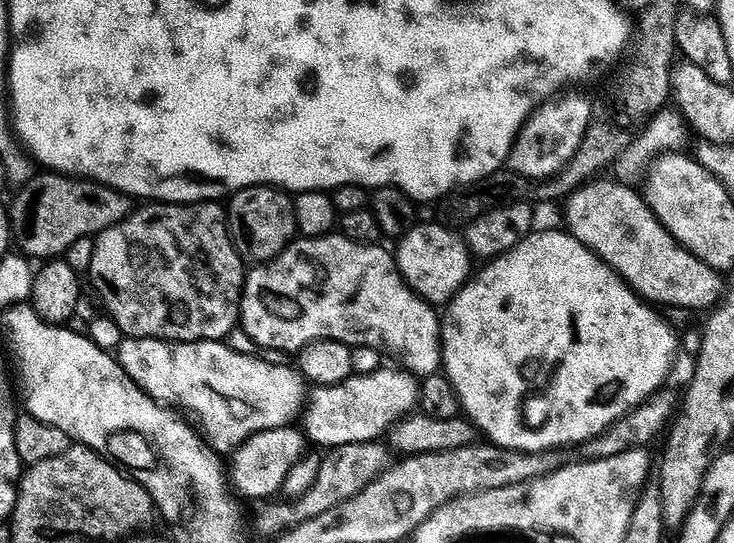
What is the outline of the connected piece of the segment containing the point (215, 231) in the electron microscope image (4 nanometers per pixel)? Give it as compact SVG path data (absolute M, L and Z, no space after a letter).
M148 202L137 207L131 216L126 217L118 226L100 233L95 237L93 260L90 271L92 284L104 303L106 316L121 328L125 337L134 340L167 340L174 344L197 344L200 340L227 341L232 331L237 331L240 318L240 297L244 291L246 264L236 253L232 239L228 236L226 212L219 203L205 202L202 204L166 204Z

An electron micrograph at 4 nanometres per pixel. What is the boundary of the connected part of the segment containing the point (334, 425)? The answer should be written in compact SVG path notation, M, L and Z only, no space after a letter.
M382 368L366 376L351 375L341 384L329 388L316 388L311 393L303 413L303 431L313 445L321 444L324 450L350 446L351 444L366 444L383 439L397 424L407 419L419 403L419 381L407 370Z

